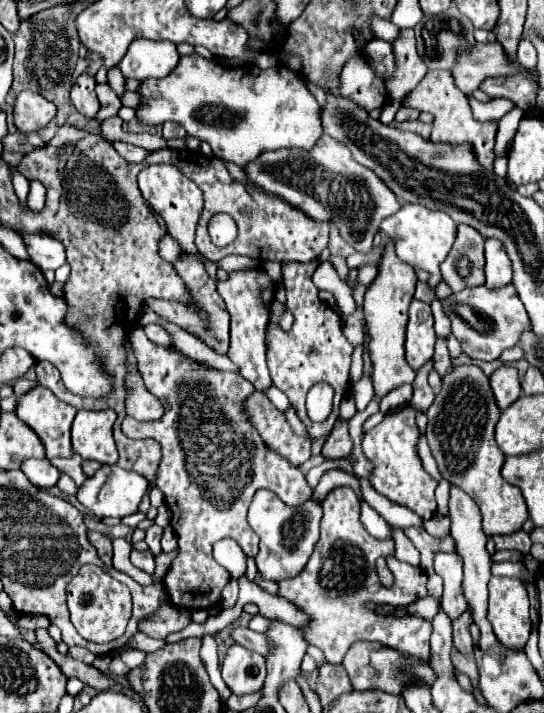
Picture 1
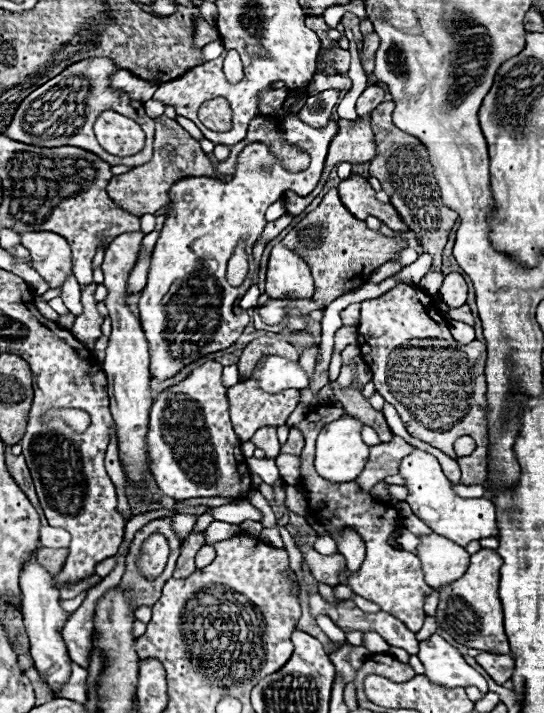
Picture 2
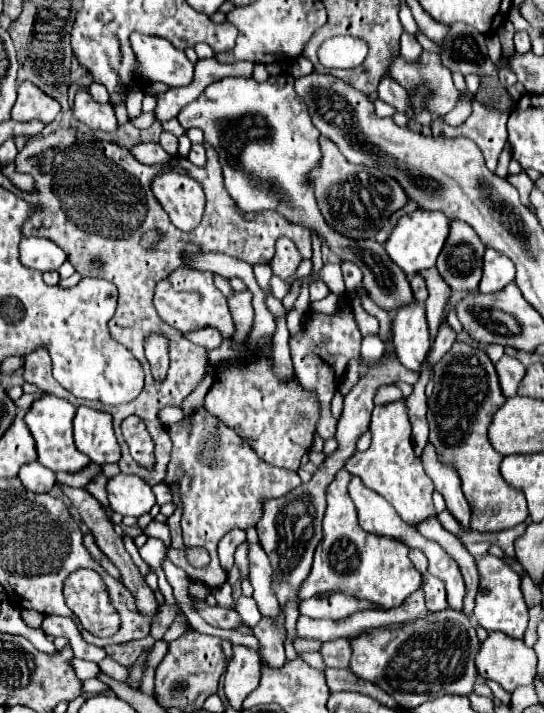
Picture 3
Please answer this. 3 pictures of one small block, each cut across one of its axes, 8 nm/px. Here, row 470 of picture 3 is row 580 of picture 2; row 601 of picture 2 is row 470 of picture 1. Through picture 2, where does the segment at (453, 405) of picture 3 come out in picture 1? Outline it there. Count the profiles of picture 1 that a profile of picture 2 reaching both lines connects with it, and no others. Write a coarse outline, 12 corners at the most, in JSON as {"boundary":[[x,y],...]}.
{"boundary":[[474,364],[452,368],[428,408],[444,480],[482,512],[486,536],[528,520],[500,476],[500,408]]}

